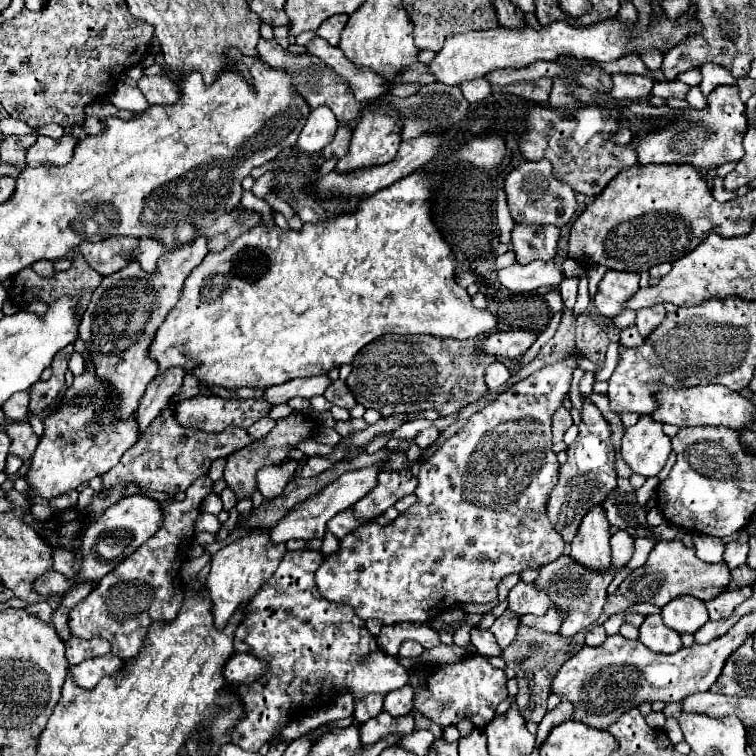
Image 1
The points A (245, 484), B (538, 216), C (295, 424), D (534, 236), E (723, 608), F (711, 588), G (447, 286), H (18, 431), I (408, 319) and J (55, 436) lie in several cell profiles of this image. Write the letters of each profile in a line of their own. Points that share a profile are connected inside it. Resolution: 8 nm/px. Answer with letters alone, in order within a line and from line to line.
A C
B
D
E
F
G I
H
J

